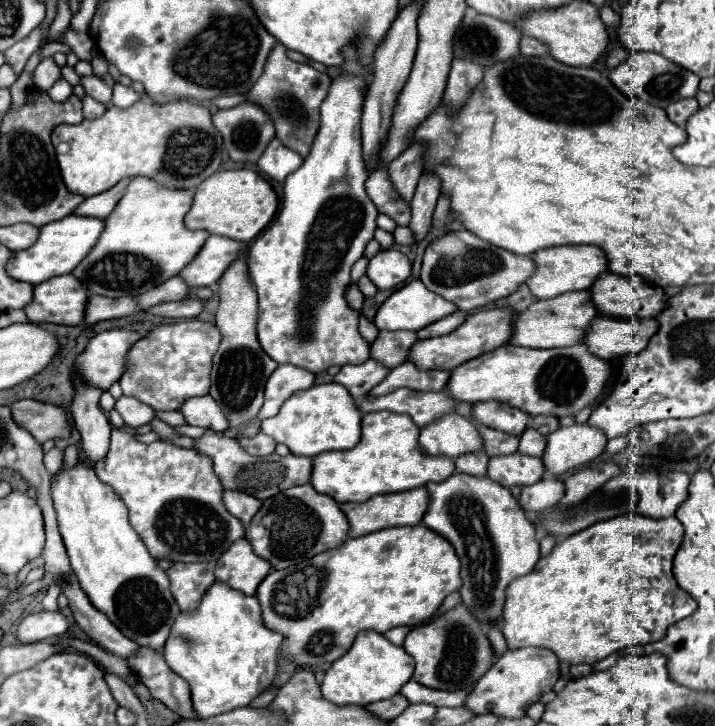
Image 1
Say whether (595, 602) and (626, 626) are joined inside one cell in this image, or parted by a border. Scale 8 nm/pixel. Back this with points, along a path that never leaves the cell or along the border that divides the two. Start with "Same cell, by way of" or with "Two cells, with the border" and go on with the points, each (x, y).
Same cell, by way of (612, 593), (619, 599), (623, 625)

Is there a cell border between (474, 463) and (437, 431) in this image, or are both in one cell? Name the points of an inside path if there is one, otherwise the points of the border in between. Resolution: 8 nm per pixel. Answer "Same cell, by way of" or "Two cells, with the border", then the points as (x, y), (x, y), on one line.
Two cells, with the border (454, 461), (456, 458), (466, 455), (467, 453), (484, 451)

